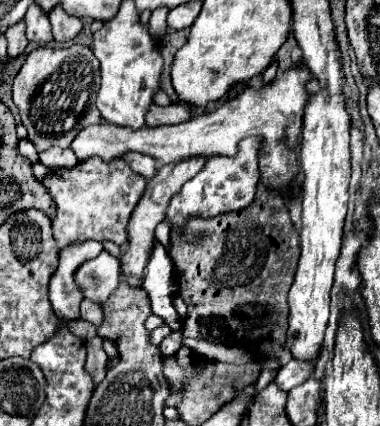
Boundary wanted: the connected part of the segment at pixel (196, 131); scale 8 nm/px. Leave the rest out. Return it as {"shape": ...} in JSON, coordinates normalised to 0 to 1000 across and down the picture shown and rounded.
{"shape":[[[795,150],[768,155],[747,174],[726,178],[716,197],[689,202],[684,211],[642,207],[616,235],[589,239],[574,258],[547,263],[537,272],[516,272],[495,286],[458,291],[458,296],[416,296],[416,300],[316,300],[300,291],[253,291],[232,296],[205,310],[189,333],[189,352],[200,357],[205,376],[226,376],[242,366],[268,371],[274,380],[295,380],[300,371],[321,366],[337,352],[389,362],[426,385],[474,380],[495,371],[553,371],[563,362],[616,366],[626,357],[626,333],[647,319],[689,319],[692,333],[682,354],[682,390],[687,425],[758,446],[758,455],[784,460],[789,432],[779,427],[784,413],[784,371],[779,347],[789,333],[789,300],[795,300],[795,263],[811,235],[805,192],[821,183],[816,164]]]}

